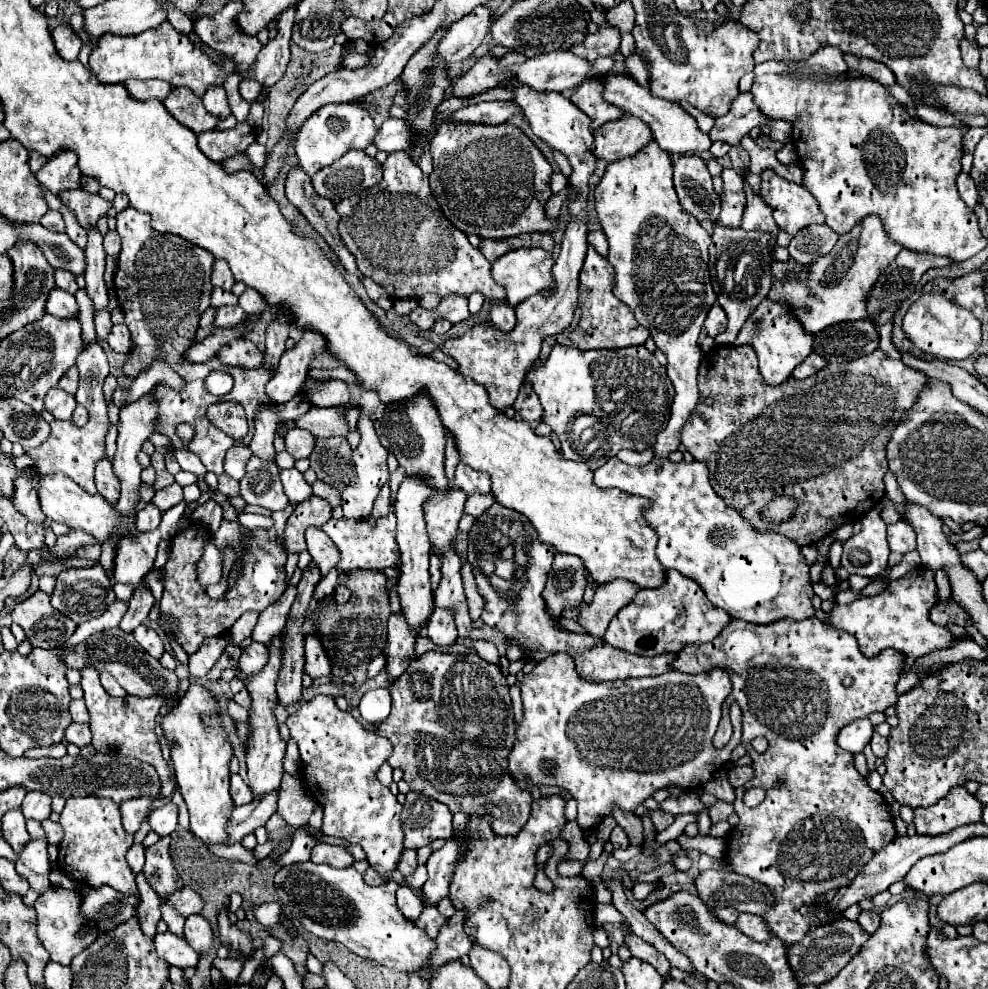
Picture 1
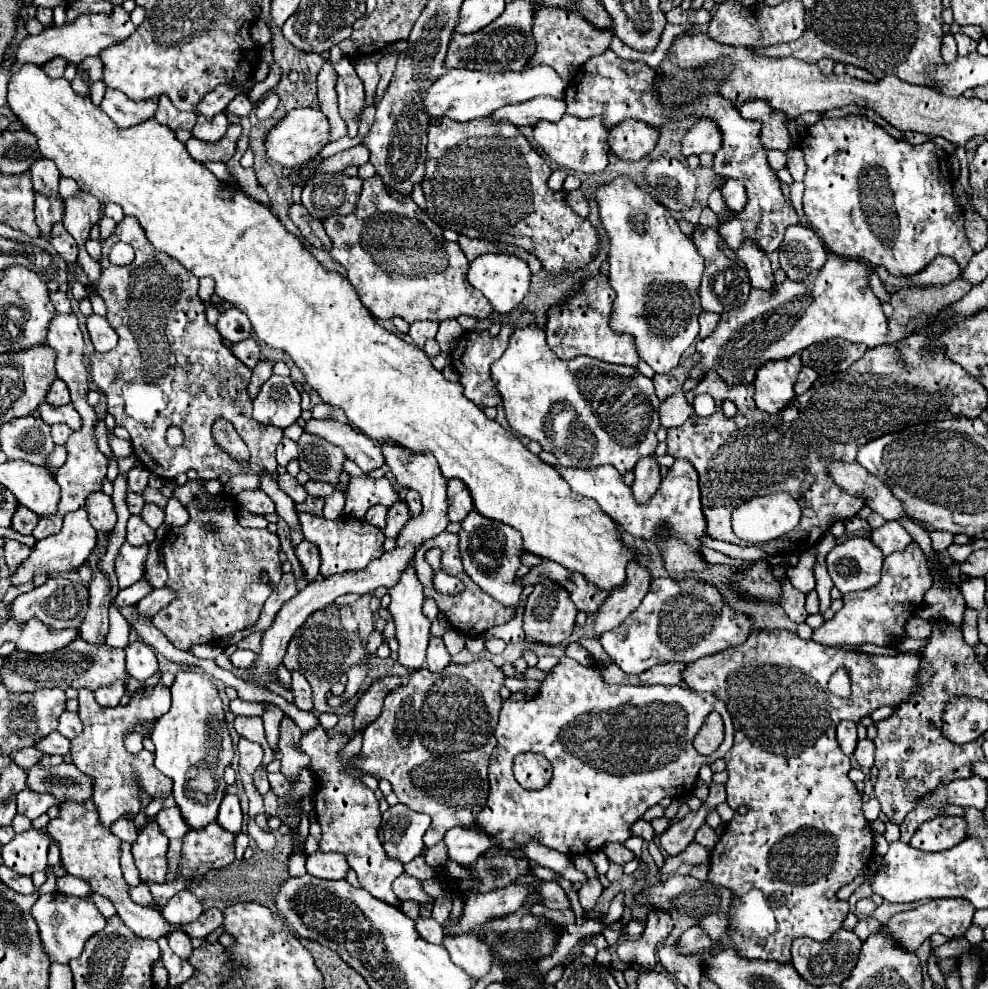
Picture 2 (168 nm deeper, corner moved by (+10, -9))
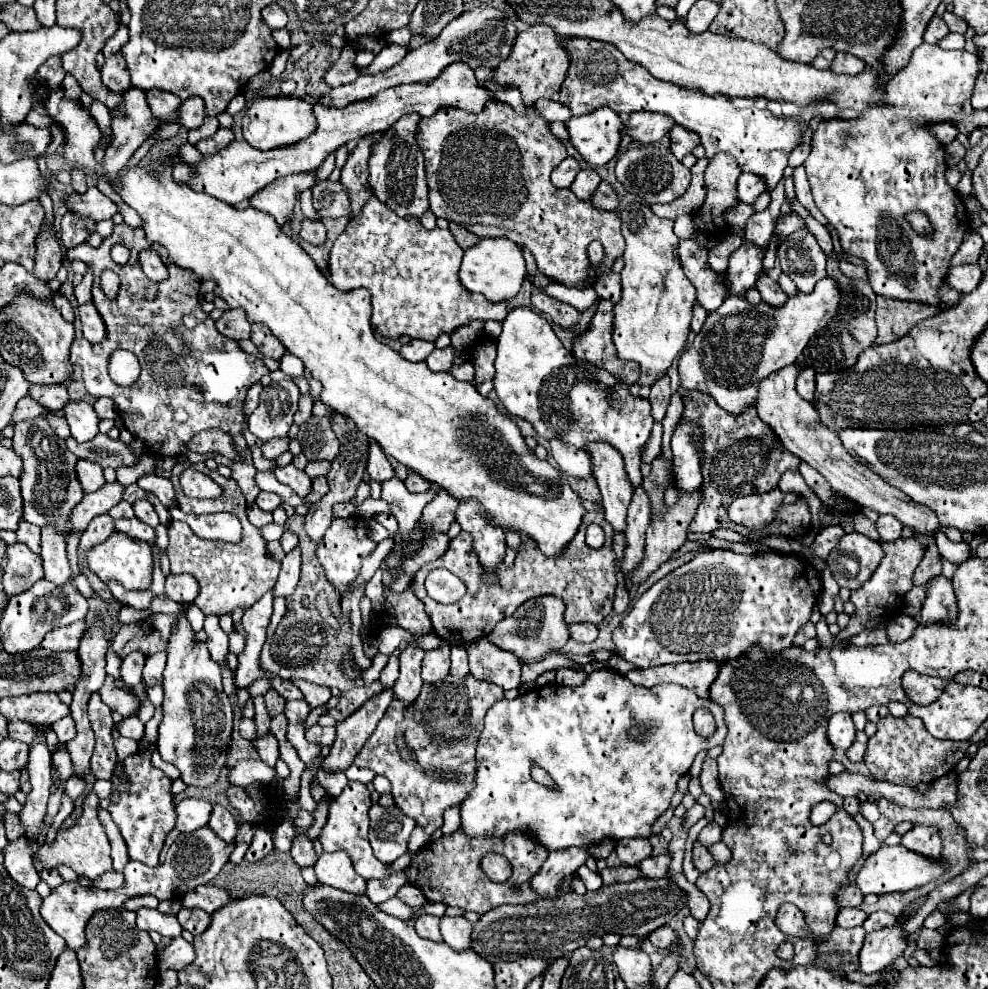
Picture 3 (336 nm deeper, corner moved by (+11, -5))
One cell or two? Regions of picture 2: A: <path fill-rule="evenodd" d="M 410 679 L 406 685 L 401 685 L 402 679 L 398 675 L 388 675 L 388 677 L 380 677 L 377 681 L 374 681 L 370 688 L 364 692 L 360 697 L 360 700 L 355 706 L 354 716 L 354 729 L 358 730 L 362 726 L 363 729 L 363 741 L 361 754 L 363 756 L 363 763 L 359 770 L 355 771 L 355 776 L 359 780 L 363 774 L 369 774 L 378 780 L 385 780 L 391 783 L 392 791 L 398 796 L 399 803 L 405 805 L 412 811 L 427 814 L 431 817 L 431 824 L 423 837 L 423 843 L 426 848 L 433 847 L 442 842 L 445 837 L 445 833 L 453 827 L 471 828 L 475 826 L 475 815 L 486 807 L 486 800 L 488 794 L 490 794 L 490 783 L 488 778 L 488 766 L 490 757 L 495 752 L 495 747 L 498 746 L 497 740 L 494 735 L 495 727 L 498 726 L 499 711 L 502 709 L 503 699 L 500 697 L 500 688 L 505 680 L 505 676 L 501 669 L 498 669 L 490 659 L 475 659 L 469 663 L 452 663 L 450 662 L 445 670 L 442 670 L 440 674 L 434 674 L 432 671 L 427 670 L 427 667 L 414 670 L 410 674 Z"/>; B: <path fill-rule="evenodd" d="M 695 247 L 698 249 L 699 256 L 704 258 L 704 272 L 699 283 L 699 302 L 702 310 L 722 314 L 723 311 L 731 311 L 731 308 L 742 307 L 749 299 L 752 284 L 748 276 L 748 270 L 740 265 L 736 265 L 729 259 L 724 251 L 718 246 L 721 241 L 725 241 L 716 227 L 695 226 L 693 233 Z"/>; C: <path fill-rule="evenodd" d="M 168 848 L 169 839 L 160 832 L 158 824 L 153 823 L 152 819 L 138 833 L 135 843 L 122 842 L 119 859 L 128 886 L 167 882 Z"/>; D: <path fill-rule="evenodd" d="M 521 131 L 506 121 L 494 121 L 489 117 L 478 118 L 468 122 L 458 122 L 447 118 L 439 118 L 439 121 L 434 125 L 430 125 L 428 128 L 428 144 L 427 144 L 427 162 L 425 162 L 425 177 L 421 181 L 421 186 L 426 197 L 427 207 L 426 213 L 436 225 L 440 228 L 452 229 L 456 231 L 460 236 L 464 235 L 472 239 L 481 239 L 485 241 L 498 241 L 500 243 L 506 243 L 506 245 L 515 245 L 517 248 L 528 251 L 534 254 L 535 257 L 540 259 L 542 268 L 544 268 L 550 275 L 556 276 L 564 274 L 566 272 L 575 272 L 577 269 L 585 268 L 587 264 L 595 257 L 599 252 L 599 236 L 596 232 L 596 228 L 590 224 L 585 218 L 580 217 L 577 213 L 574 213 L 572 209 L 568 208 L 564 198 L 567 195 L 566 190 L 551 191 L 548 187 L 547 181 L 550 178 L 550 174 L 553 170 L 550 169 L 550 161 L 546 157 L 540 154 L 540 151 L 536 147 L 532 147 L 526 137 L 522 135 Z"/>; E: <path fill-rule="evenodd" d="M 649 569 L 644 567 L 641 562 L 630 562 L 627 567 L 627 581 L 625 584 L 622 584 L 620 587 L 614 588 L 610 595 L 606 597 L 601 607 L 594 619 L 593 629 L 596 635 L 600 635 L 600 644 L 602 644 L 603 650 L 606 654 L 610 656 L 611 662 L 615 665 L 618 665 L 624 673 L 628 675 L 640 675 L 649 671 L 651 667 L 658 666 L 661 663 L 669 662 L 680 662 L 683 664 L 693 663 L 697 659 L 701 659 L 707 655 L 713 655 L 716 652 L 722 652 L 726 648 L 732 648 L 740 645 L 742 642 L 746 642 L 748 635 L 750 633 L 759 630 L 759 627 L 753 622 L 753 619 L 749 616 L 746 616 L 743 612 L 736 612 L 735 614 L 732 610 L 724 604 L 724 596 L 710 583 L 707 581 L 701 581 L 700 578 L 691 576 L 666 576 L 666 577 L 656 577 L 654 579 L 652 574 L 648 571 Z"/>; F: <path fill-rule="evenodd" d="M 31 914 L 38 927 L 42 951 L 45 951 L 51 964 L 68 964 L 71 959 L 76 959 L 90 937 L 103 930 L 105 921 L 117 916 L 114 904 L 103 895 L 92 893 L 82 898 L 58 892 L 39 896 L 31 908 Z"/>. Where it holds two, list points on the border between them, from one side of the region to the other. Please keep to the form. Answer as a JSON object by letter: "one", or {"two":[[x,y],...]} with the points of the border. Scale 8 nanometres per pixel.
{"A":{"two":[[400,685],[398,684],[385,696],[378,716],[365,726]]},"B":"one","C":{"two":[[131,844],[130,852],[141,882]]},"D":"one","E":{"two":[[653,578],[639,604],[619,624],[600,635]]},"F":{"two":[[88,897],[97,909],[104,921]]}}

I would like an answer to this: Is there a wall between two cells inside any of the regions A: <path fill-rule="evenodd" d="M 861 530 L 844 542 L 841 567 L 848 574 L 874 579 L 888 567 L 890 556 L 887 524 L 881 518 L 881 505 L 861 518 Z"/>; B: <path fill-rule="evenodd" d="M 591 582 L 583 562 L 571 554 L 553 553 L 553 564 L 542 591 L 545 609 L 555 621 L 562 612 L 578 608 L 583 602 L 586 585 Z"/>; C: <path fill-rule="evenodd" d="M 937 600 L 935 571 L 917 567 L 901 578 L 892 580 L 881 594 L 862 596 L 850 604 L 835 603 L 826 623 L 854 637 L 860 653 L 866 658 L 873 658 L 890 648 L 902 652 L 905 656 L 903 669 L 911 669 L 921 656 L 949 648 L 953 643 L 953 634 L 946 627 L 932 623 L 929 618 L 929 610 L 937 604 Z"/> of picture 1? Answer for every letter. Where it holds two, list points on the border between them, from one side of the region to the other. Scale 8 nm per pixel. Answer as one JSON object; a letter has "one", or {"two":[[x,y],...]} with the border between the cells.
{"A":"one","B":"one","C":"one"}

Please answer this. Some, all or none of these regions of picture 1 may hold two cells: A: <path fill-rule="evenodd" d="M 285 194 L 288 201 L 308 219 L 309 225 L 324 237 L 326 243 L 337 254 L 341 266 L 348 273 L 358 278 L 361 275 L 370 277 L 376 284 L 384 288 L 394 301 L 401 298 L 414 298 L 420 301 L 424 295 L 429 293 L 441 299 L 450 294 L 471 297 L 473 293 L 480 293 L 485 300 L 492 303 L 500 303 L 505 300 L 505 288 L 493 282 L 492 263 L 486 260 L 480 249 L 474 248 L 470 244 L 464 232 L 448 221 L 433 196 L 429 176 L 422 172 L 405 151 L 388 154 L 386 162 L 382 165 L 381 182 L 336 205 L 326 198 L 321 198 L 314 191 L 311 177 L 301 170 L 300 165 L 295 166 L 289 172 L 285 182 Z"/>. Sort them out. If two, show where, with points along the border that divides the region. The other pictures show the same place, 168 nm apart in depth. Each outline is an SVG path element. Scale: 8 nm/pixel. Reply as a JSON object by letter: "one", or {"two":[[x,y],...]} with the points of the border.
{"A":{"two":[[335,205],[334,209],[339,216],[339,236],[355,259],[356,267],[361,274]]}}

